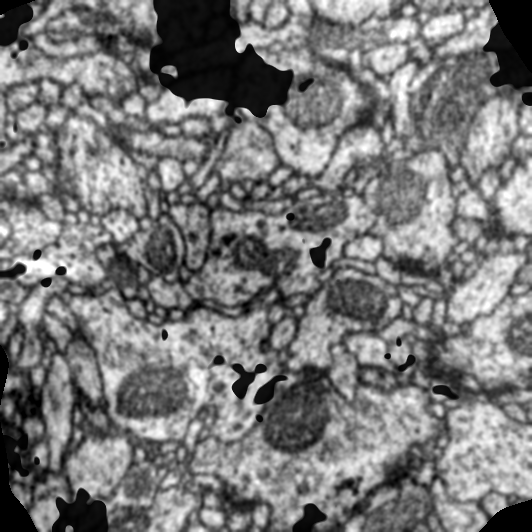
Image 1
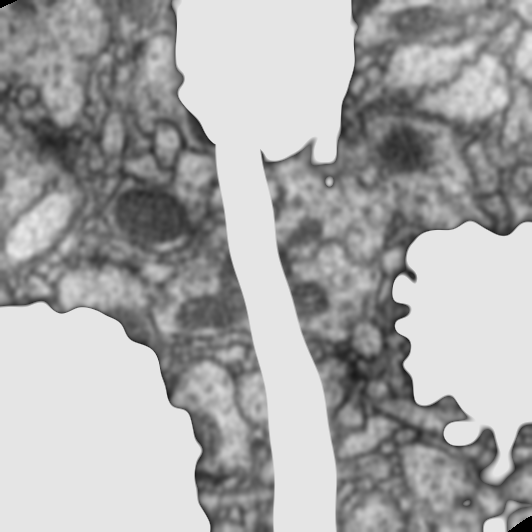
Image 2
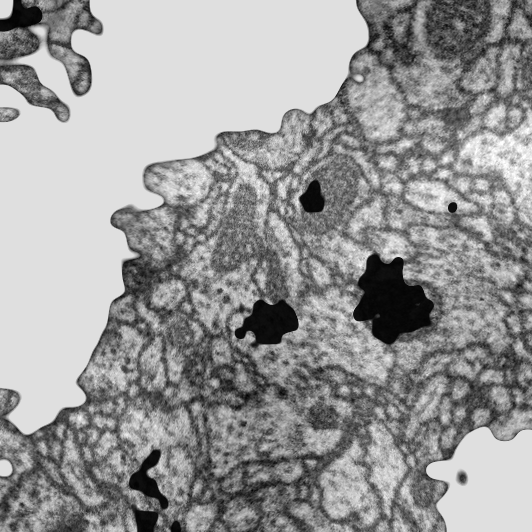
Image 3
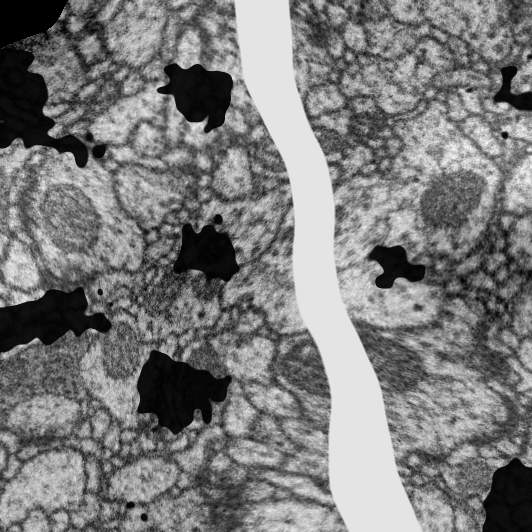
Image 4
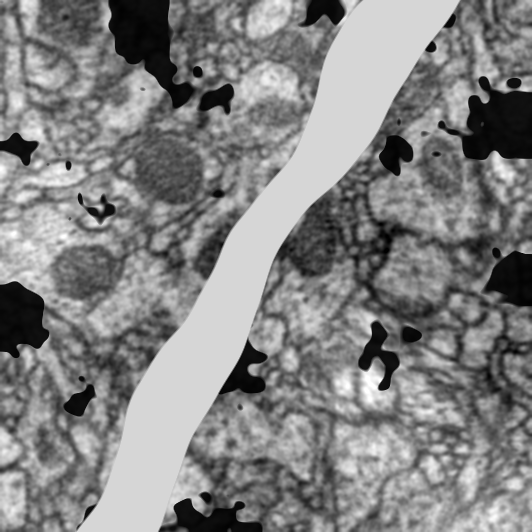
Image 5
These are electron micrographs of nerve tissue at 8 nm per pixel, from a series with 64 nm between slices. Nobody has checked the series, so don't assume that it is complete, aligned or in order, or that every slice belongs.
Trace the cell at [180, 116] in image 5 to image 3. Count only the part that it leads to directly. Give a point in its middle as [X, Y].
[322, 122]

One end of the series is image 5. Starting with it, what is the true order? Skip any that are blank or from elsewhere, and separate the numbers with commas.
5, 3, 2, 4, 1

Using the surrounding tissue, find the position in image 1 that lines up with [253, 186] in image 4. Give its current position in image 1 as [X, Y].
[190, 246]

